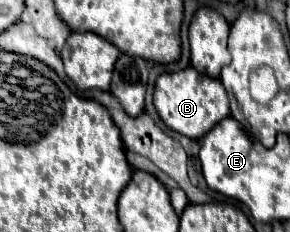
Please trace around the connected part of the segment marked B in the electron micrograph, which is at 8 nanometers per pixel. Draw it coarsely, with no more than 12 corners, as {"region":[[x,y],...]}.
{"region":[[193,66],[161,74],[153,104],[195,140],[229,116],[221,82]]}

